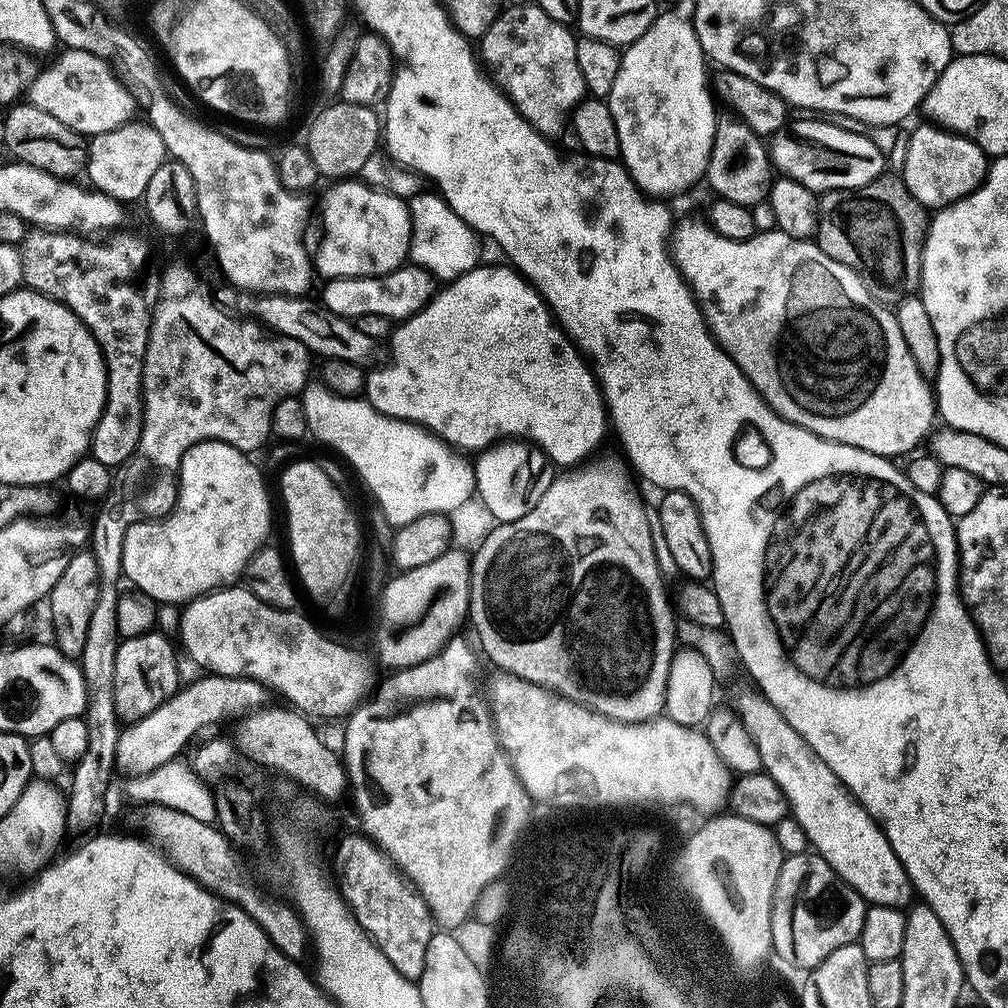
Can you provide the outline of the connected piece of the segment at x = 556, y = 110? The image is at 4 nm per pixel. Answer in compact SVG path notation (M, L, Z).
M532 2L516 4L513 8L505 7L478 40L479 59L490 73L496 87L542 135L547 137L551 137L552 132L558 131L563 124L565 127L566 114L571 113L586 96L582 70L578 70L577 37L572 36L572 31L569 25L554 22L554 18L550 18L550 14L546 14L546 10L542 10L539 3Z

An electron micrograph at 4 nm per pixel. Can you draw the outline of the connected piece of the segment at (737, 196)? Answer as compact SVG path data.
M739 118L717 119L713 148L710 150L705 179L721 199L734 201L744 207L752 207L767 199L774 178L770 152L765 141Z

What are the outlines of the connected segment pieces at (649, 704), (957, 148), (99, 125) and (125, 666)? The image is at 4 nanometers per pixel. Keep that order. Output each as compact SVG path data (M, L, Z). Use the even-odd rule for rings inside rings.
M586 468L582 472L557 475L551 486L538 498L538 506L522 518L505 524L497 523L489 535L475 549L471 557L469 578L469 606L467 615L476 627L475 639L481 653L492 664L497 664L501 673L516 676L527 684L536 684L550 693L572 700L592 712L618 723L638 724L653 721L665 711L667 676L670 674L672 658L678 652L676 646L676 620L672 617L672 604L660 577L660 560L656 557L658 544L652 541L654 524L648 521L642 505L636 501L628 484L612 468Z
M923 122L912 132L904 152L904 185L928 210L939 210L970 195L984 181L989 157L972 140L947 131L935 123Z
M73 48L61 53L60 58L45 72L44 69L37 71L32 87L26 93L27 99L38 106L38 110L54 114L54 118L58 118L62 126L85 138L114 130L135 117L132 115L138 112L136 100L105 60Z
M160 630L141 633L119 641L114 662L116 711L125 721L138 721L162 706L168 697L181 687L180 672L176 669L176 652L167 635Z

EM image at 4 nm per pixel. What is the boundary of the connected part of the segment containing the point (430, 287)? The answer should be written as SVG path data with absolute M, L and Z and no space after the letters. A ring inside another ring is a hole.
M401 266L385 276L337 276L318 295L319 303L345 320L355 322L366 314L382 314L389 322L403 322L417 316L432 299L438 284L424 268Z

